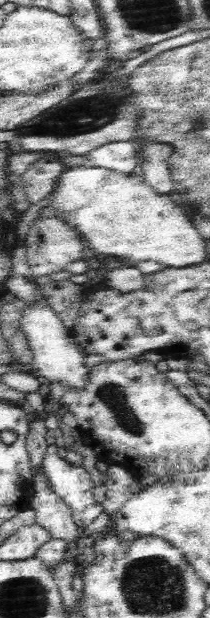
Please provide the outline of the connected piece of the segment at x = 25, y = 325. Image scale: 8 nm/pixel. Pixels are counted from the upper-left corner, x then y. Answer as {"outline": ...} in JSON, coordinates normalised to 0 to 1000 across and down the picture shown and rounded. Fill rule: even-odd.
{"outline":[[[219,487],[129,492],[95,510],[95,528],[157,570],[157,594],[205,617],[286,618],[310,626],[395,626],[414,620],[424,597],[395,584],[410,573]]]}

